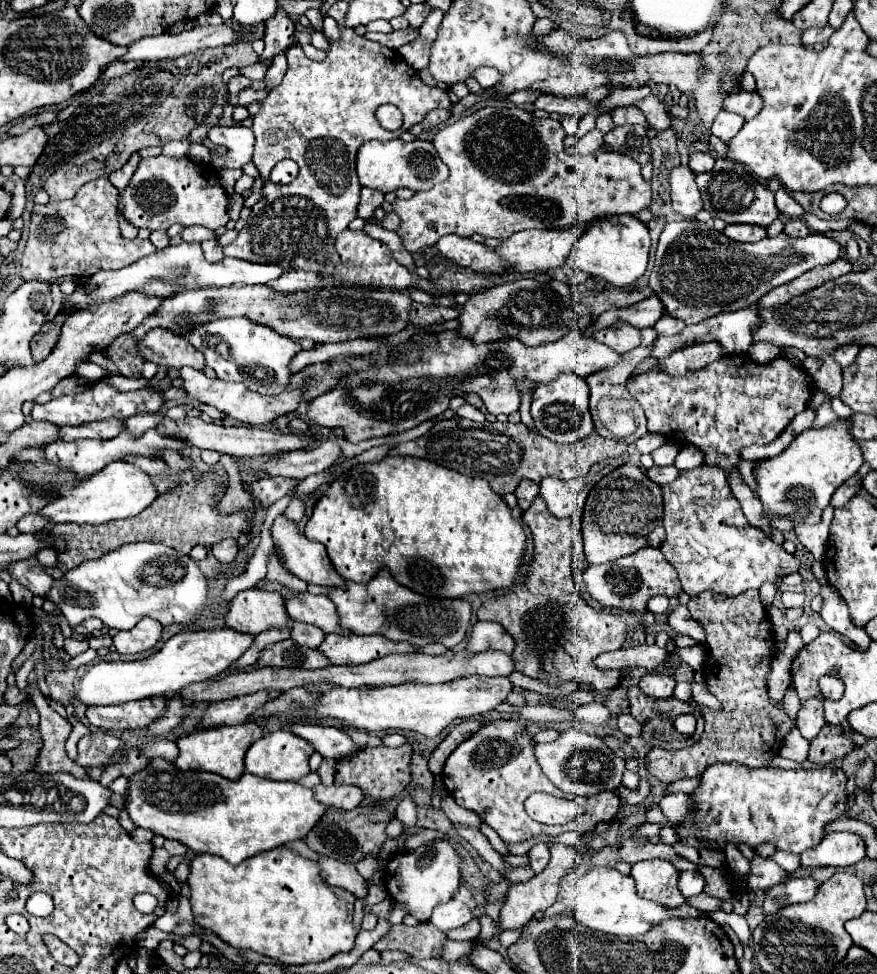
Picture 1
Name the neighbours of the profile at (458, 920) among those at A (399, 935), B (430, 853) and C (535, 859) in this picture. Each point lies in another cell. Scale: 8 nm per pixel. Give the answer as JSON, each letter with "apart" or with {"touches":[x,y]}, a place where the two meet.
{"A":{"touches":[436,926]},"B":{"touches":[437,905]},"C":"apart"}

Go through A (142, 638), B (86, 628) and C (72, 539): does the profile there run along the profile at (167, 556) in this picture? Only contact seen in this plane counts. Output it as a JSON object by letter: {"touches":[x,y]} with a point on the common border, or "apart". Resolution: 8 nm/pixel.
{"A":{"touches":[140,620]},"B":{"touches":[90,617]},"C":{"touches":[129,543]}}

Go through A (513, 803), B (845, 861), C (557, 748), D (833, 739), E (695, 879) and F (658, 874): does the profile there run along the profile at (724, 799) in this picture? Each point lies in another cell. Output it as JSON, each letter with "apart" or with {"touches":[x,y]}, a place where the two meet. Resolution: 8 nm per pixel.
{"A":"apart","B":{"touches":[814,847]},"C":"apart","D":{"touches":[820,765]},"E":"apart","F":"apart"}

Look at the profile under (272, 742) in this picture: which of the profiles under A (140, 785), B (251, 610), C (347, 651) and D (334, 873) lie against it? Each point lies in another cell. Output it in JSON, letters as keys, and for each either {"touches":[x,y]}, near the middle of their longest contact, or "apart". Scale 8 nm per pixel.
{"A":{"touches":[268,778]},"B":"apart","C":"apart","D":"apart"}

